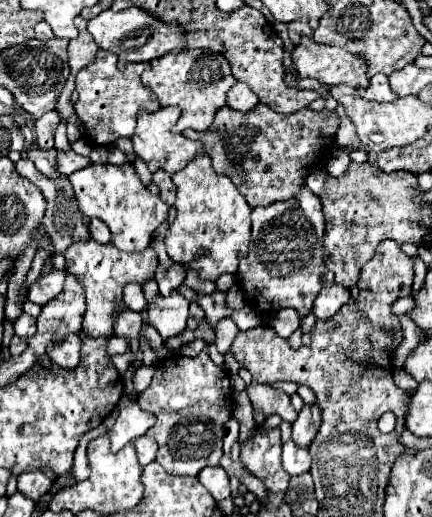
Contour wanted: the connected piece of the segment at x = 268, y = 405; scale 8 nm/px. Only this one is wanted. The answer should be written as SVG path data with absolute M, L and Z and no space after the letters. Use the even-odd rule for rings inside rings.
M252 383L248 389L248 395L250 395L250 401L254 405L254 409L260 409L264 411L266 415L270 413L278 413L284 421L290 421L294 423L298 413L294 411L294 407L290 405L290 397L282 391L276 391L274 387L270 385L258 385L258 383Z

